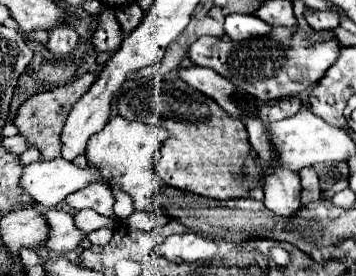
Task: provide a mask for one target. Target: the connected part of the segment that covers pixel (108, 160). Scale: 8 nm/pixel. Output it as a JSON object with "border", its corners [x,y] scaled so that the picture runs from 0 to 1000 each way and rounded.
{"border":[[[340,417],[306,431],[306,446],[289,460],[289,475],[267,482],[239,540],[244,591],[267,612],[278,612],[284,641],[312,670],[374,721],[379,764],[413,764],[430,772],[430,707],[441,685],[435,620],[430,620],[430,569],[447,540],[447,525],[469,504],[463,467],[441,467],[424,453],[402,453],[390,438],[357,438]]]}

